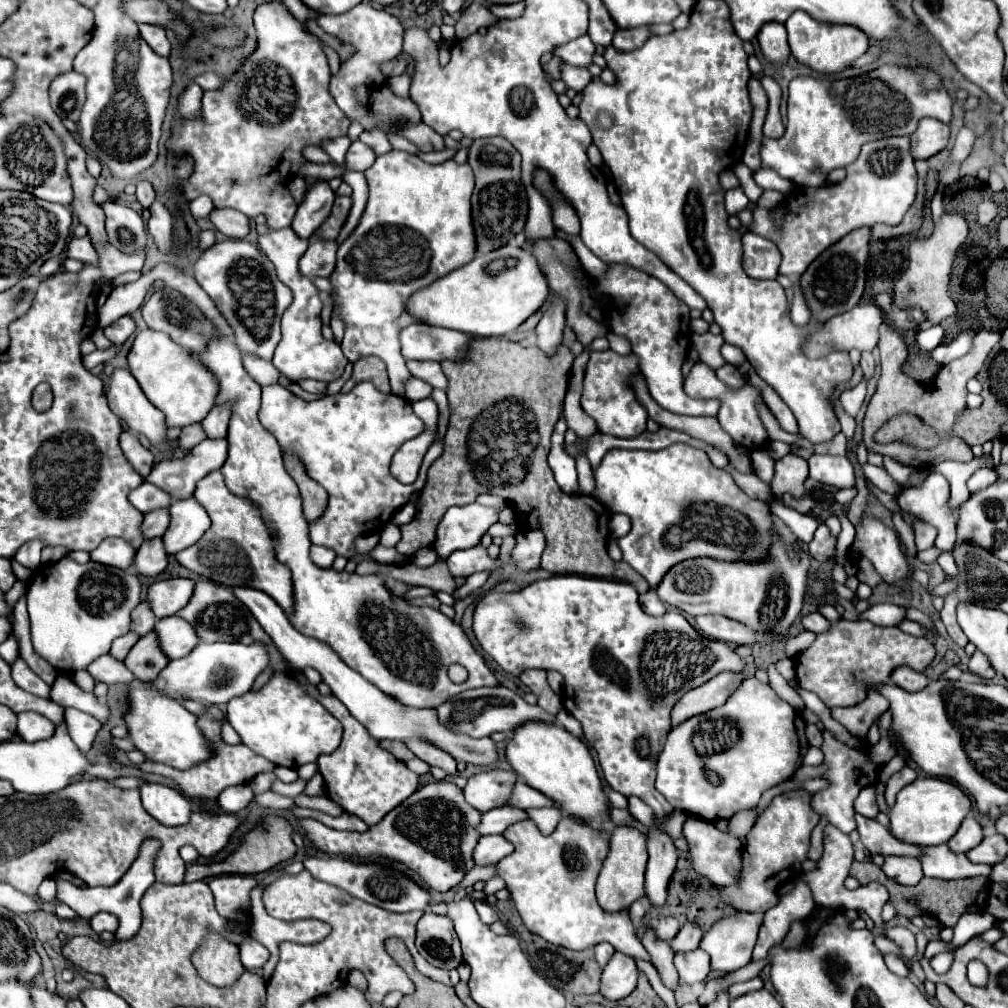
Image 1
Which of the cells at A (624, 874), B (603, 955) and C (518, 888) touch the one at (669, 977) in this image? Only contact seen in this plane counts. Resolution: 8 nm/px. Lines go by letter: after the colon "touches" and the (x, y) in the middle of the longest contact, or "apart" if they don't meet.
A: apart
B: apart
C: touches (646, 950)

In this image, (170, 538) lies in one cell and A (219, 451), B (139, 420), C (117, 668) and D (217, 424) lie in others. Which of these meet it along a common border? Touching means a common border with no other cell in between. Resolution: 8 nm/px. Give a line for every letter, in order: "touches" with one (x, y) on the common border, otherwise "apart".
A: touches (182, 499)
B: apart
C: apart
D: apart

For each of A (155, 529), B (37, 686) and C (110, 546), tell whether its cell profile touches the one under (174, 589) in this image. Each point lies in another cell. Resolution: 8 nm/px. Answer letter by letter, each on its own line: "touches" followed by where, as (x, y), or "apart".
A: apart
B: apart
C: apart

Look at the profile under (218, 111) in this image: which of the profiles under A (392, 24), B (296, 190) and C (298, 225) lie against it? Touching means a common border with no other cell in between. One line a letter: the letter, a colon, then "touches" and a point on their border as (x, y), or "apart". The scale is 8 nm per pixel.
A: touches (335, 100)
B: touches (289, 190)
C: touches (294, 214)

